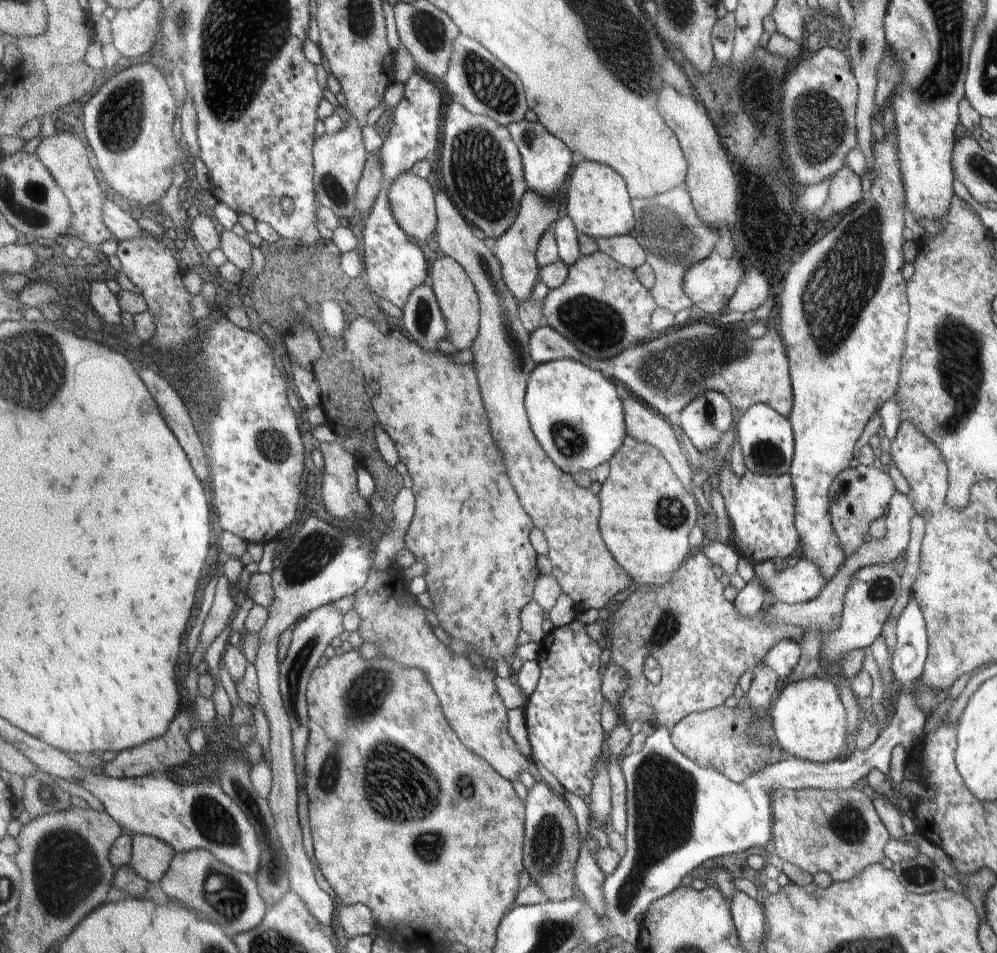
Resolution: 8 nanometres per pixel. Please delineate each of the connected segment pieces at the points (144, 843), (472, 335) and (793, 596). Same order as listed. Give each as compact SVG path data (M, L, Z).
M136 835L133 838L132 866L150 883L161 883L173 865L177 850L156 836Z
M450 256L439 258L431 270L430 278L434 283L433 288L449 325L449 340L460 351L472 349L481 336L483 322L481 297L478 294L477 286L474 285L464 266Z
M796 558L793 565L776 570L771 560L754 564L755 578L762 582L766 593L784 603L804 604L814 600L828 580L820 574L818 566L806 558Z

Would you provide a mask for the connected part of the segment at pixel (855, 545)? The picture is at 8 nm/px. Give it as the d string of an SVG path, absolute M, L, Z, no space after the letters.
M879 464L873 466L863 466L847 469L840 472L828 494L830 518L836 536L840 540L846 560L850 558L864 544L866 533L869 532L870 524L878 518L885 517L890 500L896 494L895 484L888 473L887 468Z

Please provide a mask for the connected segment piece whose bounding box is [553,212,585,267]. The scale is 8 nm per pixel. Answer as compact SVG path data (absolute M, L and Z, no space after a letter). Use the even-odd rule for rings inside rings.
M565 212L563 218L558 220L553 227L559 243L561 260L570 267L574 266L585 257L581 246L581 233L574 218Z

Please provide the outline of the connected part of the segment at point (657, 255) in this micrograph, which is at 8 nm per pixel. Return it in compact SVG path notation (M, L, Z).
M686 183L654 198L634 199L634 209L638 216L636 237L647 251L647 262L657 276L657 283L652 289L654 300L660 308L666 308L676 315L682 310L695 310L697 305L684 288L686 272L714 250L712 244L717 241L719 230L710 230L698 218L696 204Z

